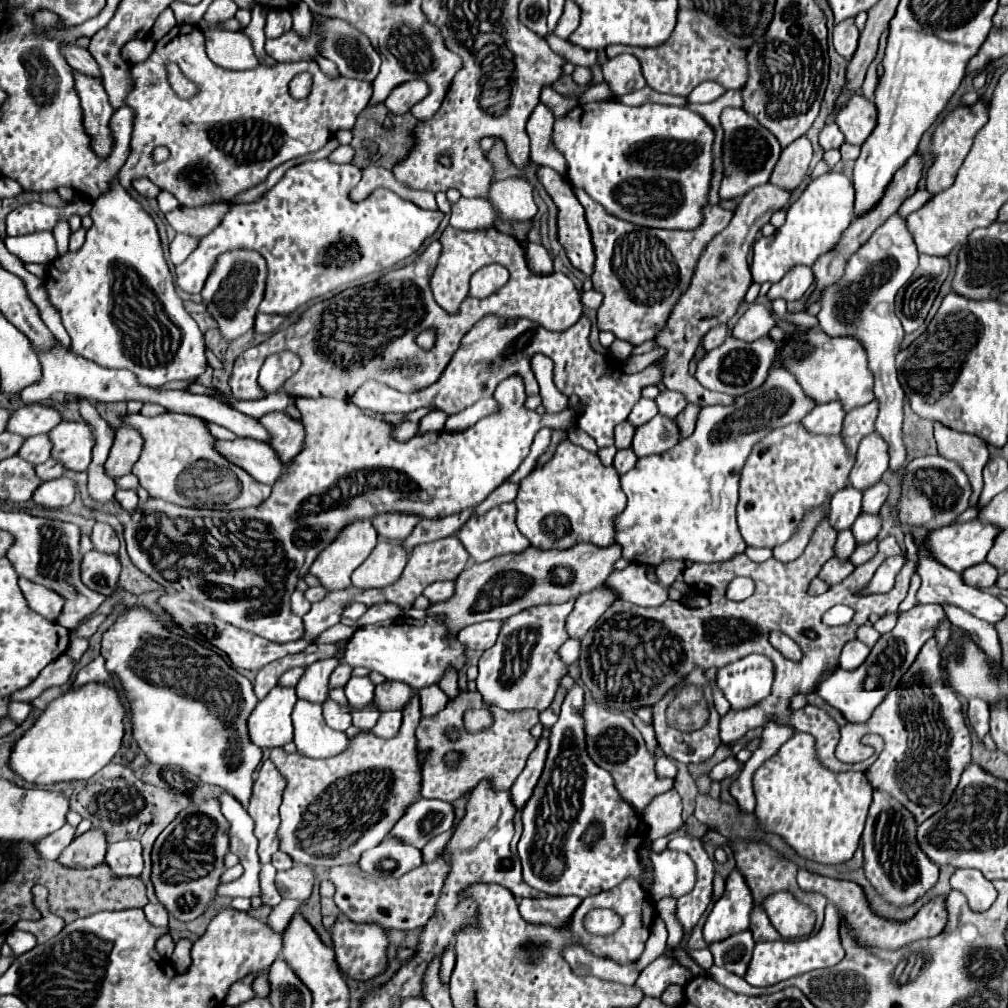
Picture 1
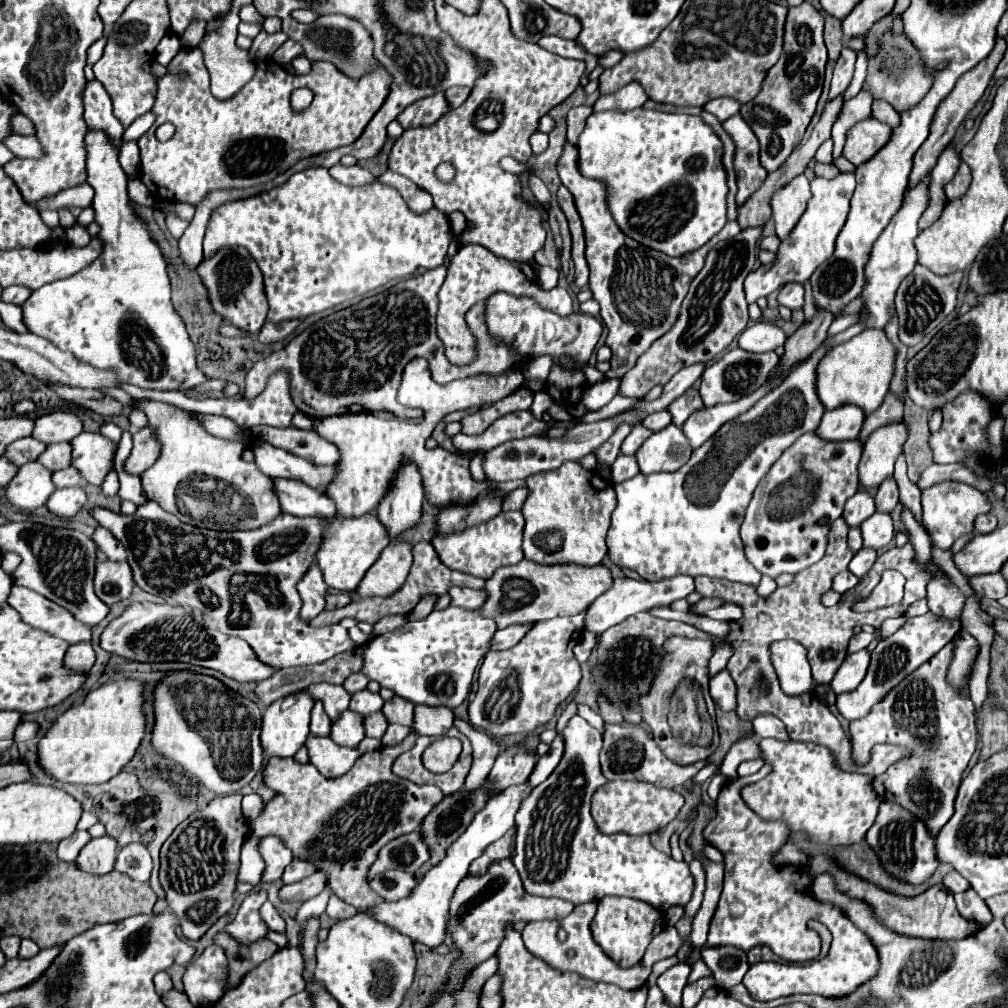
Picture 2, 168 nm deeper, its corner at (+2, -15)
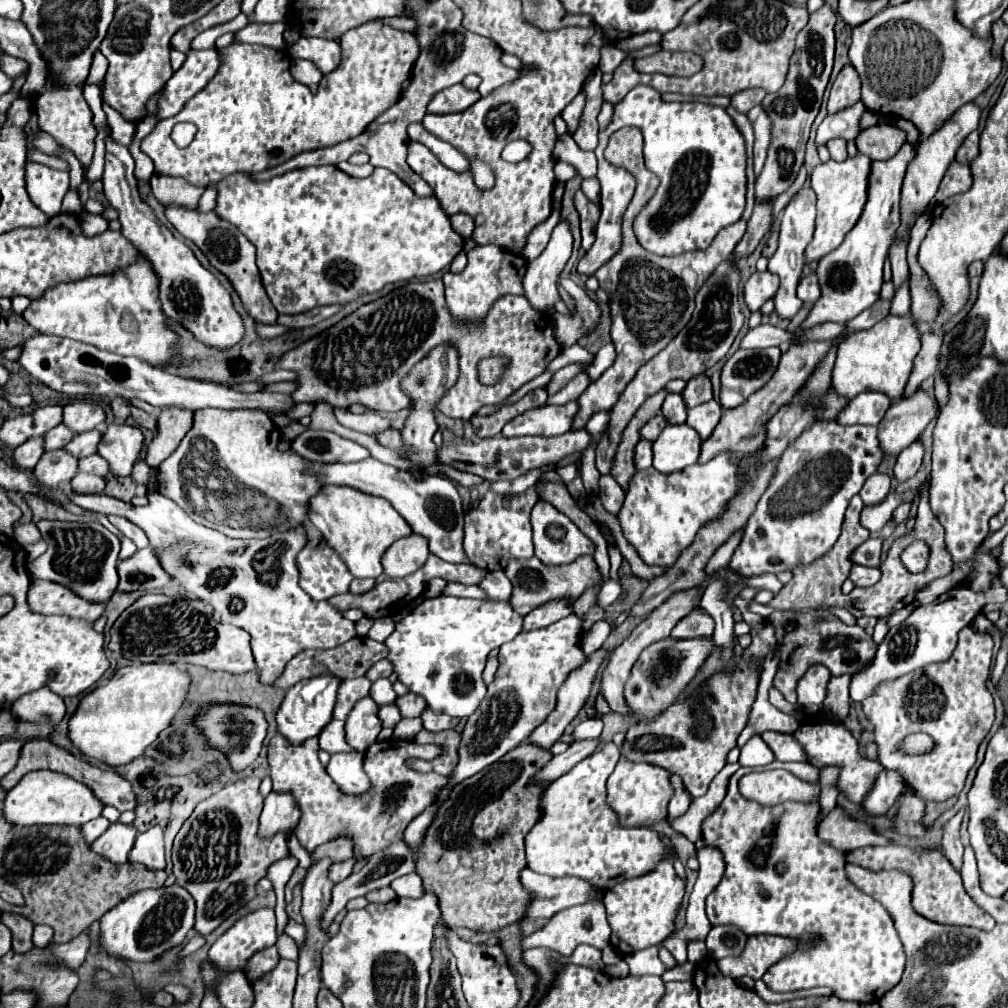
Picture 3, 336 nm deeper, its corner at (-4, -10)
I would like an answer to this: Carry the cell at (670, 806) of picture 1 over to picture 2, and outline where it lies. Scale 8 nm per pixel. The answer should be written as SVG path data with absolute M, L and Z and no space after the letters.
M615 780L615 782L607 782L603 788L595 792L591 814L599 830L605 834L615 834L615 832L653 834L665 828L671 820L675 820L681 806L683 806L683 796L675 790L653 788L653 784L635 782L635 780Z

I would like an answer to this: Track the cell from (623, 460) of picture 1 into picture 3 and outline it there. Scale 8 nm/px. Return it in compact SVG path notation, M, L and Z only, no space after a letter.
M641 439L637 443L637 449L635 449L635 467L637 469L649 469L651 467L651 461L653 461L651 445L653 445L653 441L647 441L647 439Z

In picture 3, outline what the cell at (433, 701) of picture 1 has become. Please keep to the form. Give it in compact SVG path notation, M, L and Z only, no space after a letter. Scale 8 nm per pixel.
M425 709L423 715L421 715L421 719L423 719L423 727L425 727L427 731L453 729L453 727L459 723L457 717L451 717L451 715L445 715L445 713L435 713L435 711L431 711L431 709Z

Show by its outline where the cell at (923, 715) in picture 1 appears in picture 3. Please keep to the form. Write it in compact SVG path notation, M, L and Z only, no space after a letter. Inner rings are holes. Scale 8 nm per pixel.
M963 627L959 631L959 643L955 653L947 663L927 665L919 671L907 673L893 681L883 681L875 687L875 693L863 701L863 711L869 717L869 721L875 725L875 741L877 741L877 755L879 763L887 769L897 769L905 777L905 783L921 797L929 801L947 801L953 795L959 795L965 777L969 769L975 765L977 747L987 735L987 731L993 725L995 719L995 707L993 697L987 689L989 679L989 667L991 667L991 651L993 651L993 639L989 633L979 633L973 627ZM905 731L929 731L929 737L933 739L933 749L925 755L907 755L901 753L897 747L905 739Z

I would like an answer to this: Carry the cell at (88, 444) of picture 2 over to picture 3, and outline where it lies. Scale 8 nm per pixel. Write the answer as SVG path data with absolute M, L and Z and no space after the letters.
M109 425L103 443L99 443L99 455L109 461L113 475L131 475L133 465L143 449L143 433L137 425Z

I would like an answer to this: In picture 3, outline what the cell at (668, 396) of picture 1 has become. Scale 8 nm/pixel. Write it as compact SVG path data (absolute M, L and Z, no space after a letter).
M697 375L693 379L689 379L685 391L681 393L687 407L697 407L701 403L707 403L713 399L713 387L707 375Z

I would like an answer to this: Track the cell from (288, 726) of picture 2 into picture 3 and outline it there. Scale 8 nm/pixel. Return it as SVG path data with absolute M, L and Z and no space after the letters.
M333 677L329 687L315 697L313 703L305 703L299 697L303 683L291 687L277 711L279 733L289 739L291 745L299 745L309 737L315 737L333 719L333 707L337 701L337 689L341 679Z

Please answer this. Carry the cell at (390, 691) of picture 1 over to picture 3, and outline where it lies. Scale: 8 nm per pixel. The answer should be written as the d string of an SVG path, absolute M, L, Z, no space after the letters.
M407 693L403 697L397 697L395 705L399 707L399 711L401 711L403 717L419 717L427 709L425 699L419 697L419 695L415 695L415 693Z

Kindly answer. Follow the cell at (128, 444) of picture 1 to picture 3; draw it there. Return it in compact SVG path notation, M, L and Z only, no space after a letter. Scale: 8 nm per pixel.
M163 407L159 413L157 437L147 449L145 463L149 467L161 465L181 443L185 433L193 427L193 411L183 407Z

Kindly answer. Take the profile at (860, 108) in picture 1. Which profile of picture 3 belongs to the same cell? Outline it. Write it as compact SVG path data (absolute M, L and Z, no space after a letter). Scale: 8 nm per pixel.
M879 123L857 137L857 149L875 159L891 159L907 141L907 133L891 123Z

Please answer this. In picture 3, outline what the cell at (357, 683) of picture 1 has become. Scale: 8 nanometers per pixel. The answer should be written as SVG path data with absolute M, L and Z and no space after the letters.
M383 677L383 679L377 679L377 681L373 683L373 687L371 687L371 697L375 699L375 703L377 703L379 707L383 707L383 705L395 703L397 693L393 691L393 683L391 683L387 677Z

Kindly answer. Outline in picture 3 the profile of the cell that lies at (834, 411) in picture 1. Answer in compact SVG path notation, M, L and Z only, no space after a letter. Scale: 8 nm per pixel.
M879 391L859 393L839 413L837 423L843 423L843 425L855 425L855 423L879 425L879 421L883 419L889 405L891 405L891 399L885 393L879 393Z

